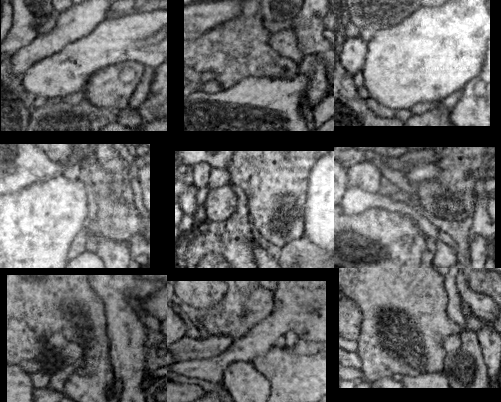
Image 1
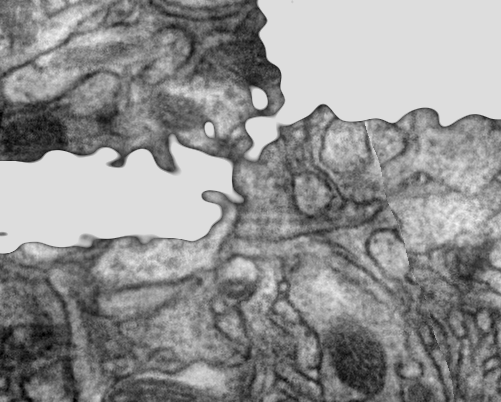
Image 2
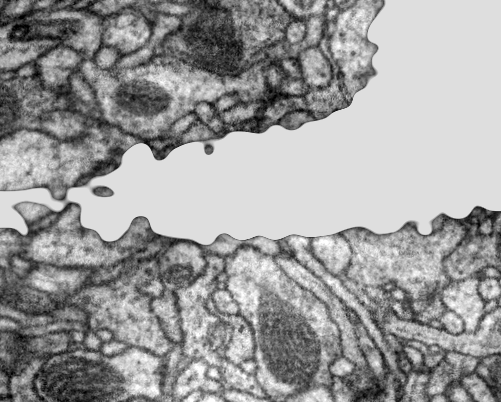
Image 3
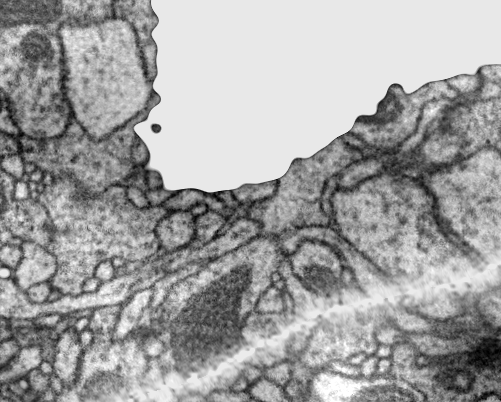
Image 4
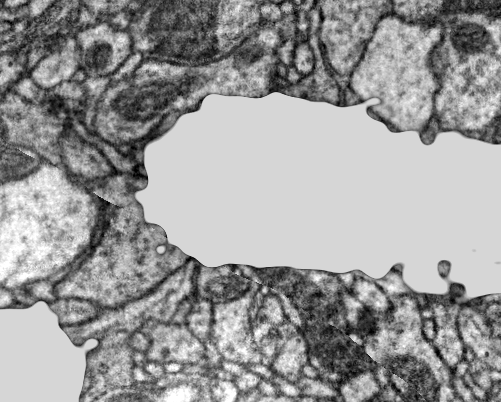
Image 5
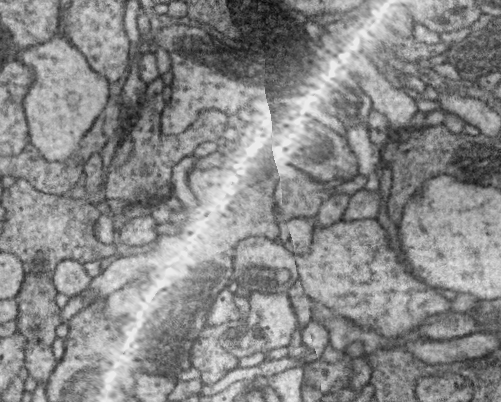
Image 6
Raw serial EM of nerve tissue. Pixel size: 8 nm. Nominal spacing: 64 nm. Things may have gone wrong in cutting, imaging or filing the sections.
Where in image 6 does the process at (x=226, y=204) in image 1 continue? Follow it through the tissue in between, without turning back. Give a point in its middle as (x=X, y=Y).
(x=148, y=70)

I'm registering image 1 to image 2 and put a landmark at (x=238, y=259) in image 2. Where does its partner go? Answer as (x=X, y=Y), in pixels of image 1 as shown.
(x=87, y=257)

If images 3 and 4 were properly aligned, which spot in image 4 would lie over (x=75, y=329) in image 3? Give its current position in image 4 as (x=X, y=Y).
(x=393, y=355)

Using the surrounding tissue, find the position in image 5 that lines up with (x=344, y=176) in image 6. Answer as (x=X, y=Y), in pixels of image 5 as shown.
(x=113, y=134)

